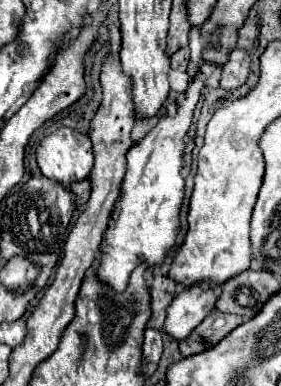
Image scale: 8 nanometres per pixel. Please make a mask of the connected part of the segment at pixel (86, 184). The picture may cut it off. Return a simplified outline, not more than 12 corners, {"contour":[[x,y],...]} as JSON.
{"contour":[[89,180],[71,184],[77,208],[85,208],[91,192]]}

